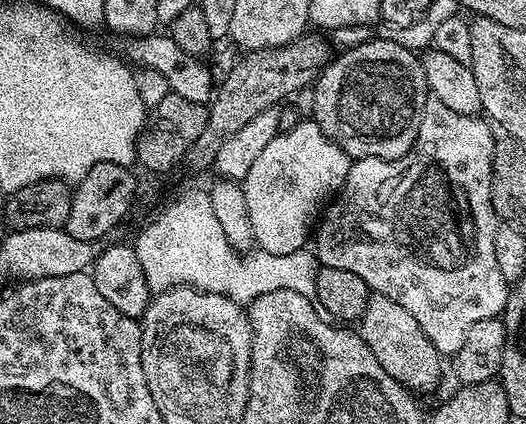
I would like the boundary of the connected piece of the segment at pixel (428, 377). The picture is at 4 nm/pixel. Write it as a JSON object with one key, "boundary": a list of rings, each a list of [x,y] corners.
{"boundary":[[[369,294],[368,304],[358,321],[358,334],[366,341],[370,353],[378,357],[378,365],[394,377],[402,386],[413,393],[432,391],[440,383],[440,362],[442,356],[438,349],[434,349],[434,341],[422,333],[422,325],[414,321],[414,316],[398,301],[385,295]]]}

